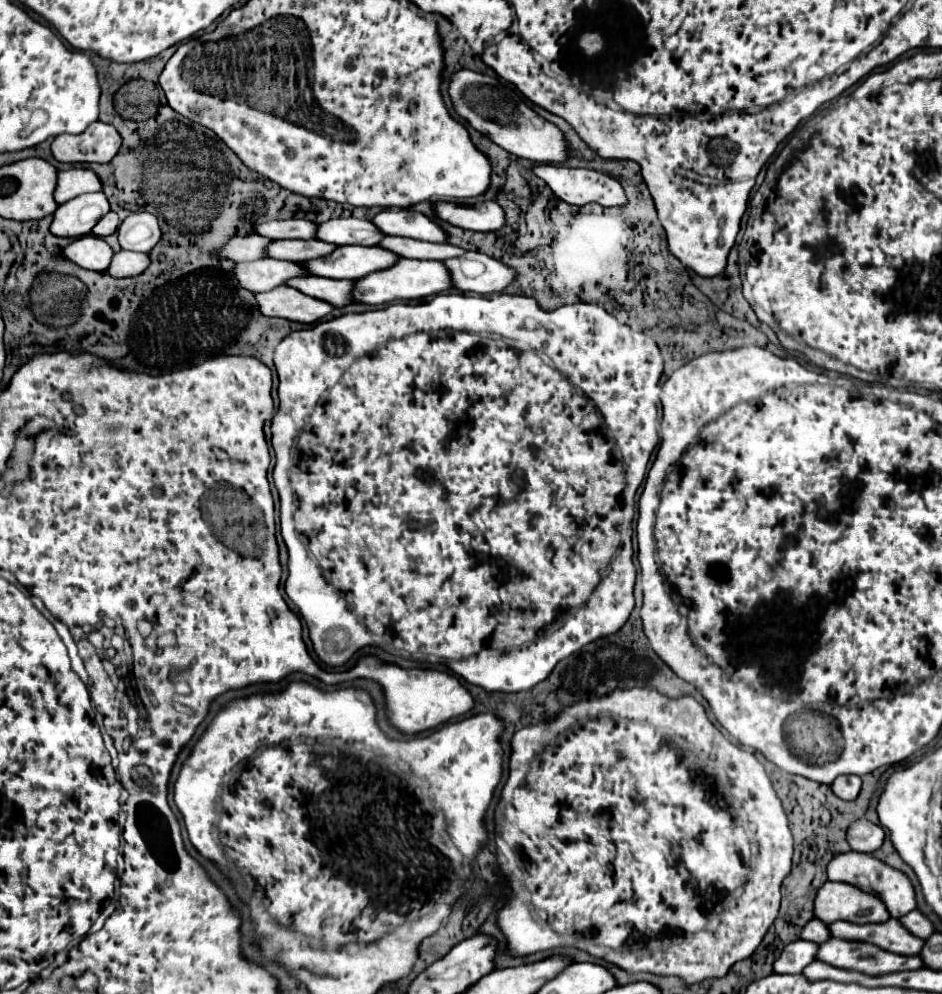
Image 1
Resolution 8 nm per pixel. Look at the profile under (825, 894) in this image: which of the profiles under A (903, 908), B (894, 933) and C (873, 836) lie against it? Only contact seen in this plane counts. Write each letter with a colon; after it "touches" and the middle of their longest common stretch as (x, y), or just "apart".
A: touches (866, 891)
B: touches (858, 923)
C: apart

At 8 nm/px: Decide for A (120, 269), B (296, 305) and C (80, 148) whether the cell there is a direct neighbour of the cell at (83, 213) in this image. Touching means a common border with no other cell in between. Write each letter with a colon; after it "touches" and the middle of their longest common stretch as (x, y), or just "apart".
A: apart
B: apart
C: apart

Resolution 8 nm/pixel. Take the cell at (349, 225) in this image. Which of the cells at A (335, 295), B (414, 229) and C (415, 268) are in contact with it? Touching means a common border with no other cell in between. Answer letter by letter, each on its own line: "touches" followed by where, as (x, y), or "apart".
A: apart
B: touches (378, 227)
C: apart

